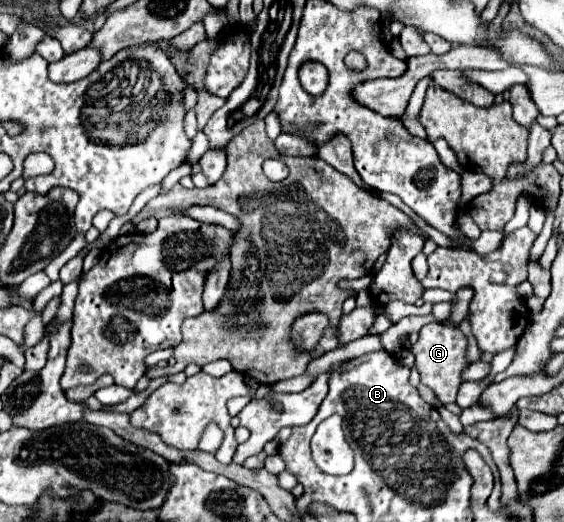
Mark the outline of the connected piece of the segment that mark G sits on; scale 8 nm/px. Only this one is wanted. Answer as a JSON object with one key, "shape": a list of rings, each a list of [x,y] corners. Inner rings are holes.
{"shape":[[[430,323],[425,325],[419,331],[419,341],[415,345],[409,345],[409,339],[403,337],[403,347],[409,347],[411,353],[415,355],[417,361],[417,371],[421,375],[421,383],[425,383],[427,387],[433,389],[433,393],[437,395],[437,399],[447,405],[447,403],[455,403],[457,391],[463,383],[463,371],[471,365],[467,361],[467,337],[461,333],[461,329],[457,327],[445,327],[445,325],[436,325]]]}

